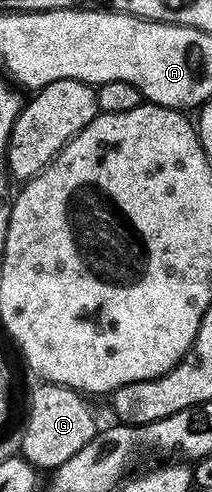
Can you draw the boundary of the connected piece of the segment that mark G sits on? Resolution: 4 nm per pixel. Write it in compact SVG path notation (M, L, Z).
M40 383L32 393L32 402L28 405L28 422L24 425L24 434L20 437L20 449L24 460L35 465L37 470L51 471L58 468L66 459L78 455L90 439L98 432L96 417L88 410L88 405L77 390L67 385Z

